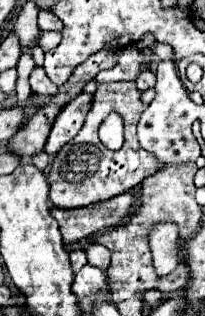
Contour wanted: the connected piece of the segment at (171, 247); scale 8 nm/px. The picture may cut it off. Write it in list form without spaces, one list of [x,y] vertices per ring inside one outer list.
[[[159,222],[151,228],[149,242],[153,252],[155,272],[159,272],[159,276],[173,272],[179,264],[177,238],[179,238],[179,228],[175,222]]]

